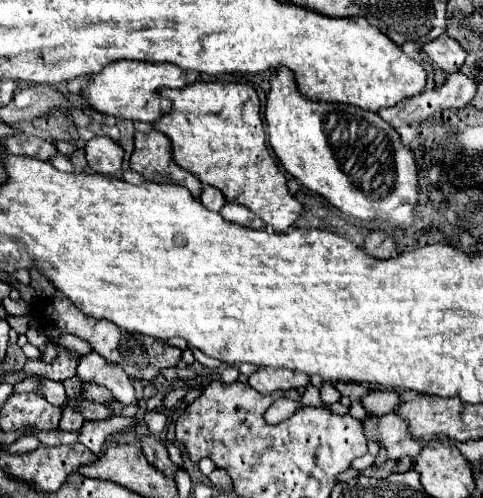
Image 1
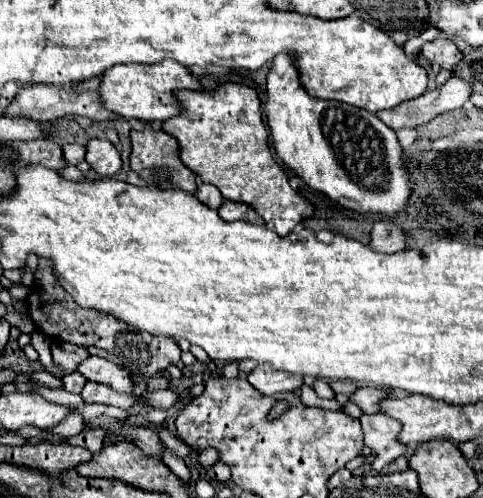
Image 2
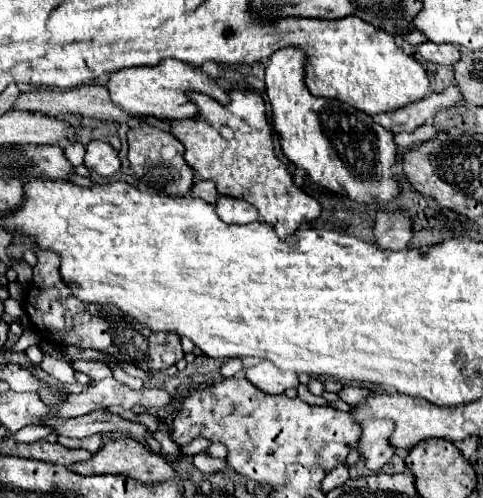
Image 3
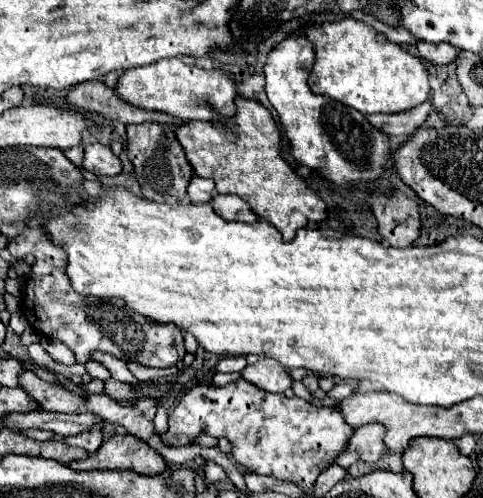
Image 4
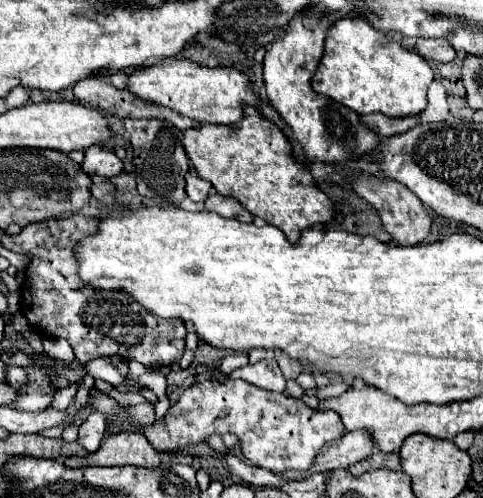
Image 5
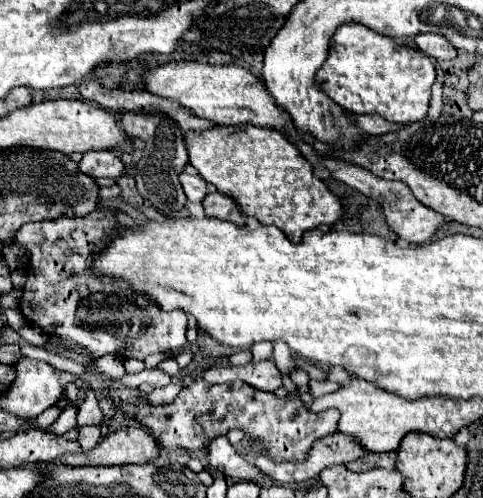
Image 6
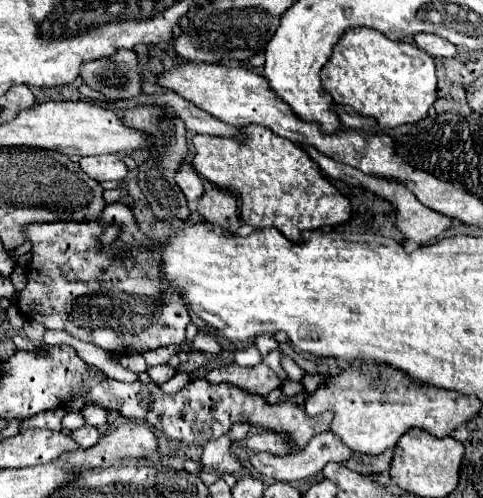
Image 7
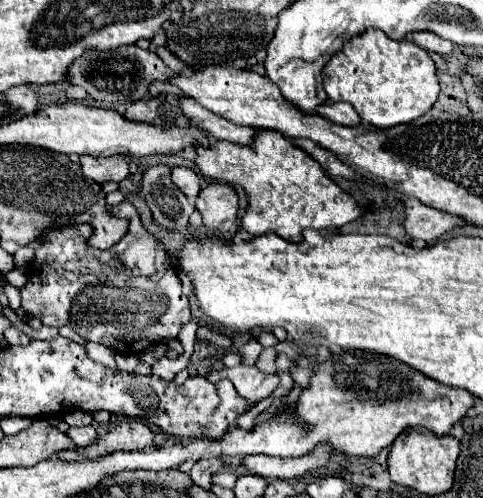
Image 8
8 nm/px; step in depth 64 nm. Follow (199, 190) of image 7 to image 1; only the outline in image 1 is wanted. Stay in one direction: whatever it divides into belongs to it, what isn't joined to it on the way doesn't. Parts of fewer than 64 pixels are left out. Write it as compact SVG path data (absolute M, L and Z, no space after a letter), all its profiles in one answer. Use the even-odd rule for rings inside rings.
M206 186L206 188L202 190L200 202L202 202L208 210L212 210L212 212L220 212L220 208L226 204L224 196L222 196L216 188L212 188L212 186Z

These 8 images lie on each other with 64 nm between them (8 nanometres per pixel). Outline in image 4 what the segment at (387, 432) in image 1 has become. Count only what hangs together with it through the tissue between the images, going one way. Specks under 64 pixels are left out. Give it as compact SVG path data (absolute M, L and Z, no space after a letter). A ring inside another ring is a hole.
M366 424L366 426L356 428L346 452L336 462L342 468L348 468L356 460L362 460L368 466L376 468L376 464L386 454L388 454L388 448L384 448L384 426L382 424Z

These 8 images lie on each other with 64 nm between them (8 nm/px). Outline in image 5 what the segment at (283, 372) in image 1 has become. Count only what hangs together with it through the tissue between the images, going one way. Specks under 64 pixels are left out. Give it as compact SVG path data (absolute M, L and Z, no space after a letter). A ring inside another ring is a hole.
M266 358L256 364L242 366L242 368L234 370L230 374L230 378L242 378L258 388L264 388L264 390L274 390L274 392L286 390L286 378L282 376L278 362L274 358Z

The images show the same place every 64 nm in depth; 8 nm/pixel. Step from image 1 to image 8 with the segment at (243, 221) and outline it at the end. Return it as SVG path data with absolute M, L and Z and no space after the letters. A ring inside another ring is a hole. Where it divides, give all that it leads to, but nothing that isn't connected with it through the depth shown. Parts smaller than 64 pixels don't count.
M210 182L196 198L196 210L212 230L220 228L222 238L230 240L238 230L238 194L228 184Z

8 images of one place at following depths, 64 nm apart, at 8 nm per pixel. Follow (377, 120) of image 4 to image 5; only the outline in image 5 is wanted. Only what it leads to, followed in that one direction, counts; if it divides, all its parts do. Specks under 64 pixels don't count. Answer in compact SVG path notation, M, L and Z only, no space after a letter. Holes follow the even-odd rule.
M366 114L360 116L360 120L372 128L376 134L380 134L382 138L390 138L390 136L398 136L408 132L410 128L414 128L416 124L420 124L420 116L406 116L400 120L392 120L390 116L380 116L380 114Z

